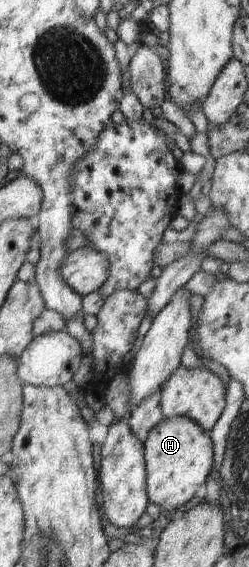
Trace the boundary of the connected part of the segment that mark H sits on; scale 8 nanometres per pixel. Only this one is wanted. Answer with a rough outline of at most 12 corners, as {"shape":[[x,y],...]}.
{"shape":[[187,417],[144,443],[146,489],[161,511],[185,507],[212,473],[214,445]]}

